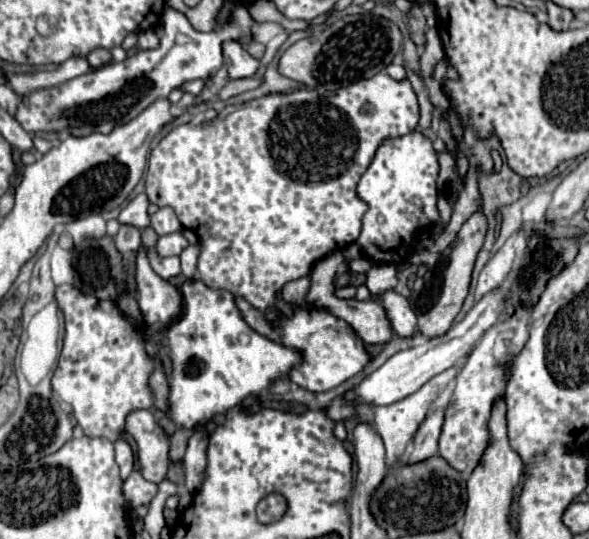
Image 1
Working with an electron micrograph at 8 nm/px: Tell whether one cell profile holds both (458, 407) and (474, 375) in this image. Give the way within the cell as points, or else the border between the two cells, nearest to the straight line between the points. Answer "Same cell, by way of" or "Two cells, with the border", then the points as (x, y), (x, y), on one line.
Same cell, by way of (471, 394)

